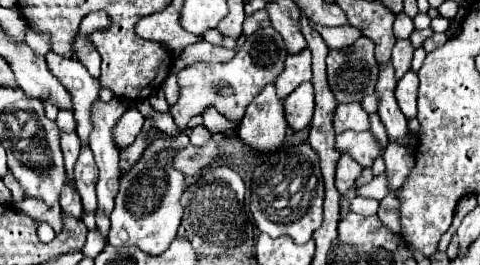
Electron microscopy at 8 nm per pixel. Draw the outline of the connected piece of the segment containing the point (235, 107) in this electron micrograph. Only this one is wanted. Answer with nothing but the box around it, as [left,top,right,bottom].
[170,27,288,129]

